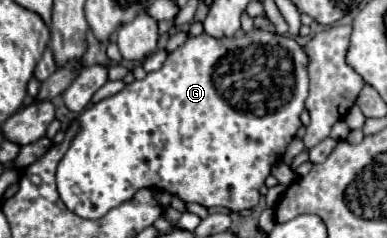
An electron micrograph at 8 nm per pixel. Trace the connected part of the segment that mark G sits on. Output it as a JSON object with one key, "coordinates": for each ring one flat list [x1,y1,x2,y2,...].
{"coordinates":[[253,29,249,33,235,33,233,37,227,39,215,39,207,33,201,33,197,37,189,37,181,47,169,53,165,65,159,71,147,73,143,81,133,81,131,85,125,85,123,91,101,99,99,103,93,103,89,109,79,113,75,119,81,123,81,131,75,135,71,141,71,147,67,149,65,157,59,161,57,167,57,189,59,195,69,211,73,211,79,217,85,219,99,219,113,207,129,201,139,189,149,187,149,189,159,189,167,191,171,195,177,195,183,201,199,203,203,207,227,207,233,213,239,213,243,209,253,209,259,203,259,187,265,183,265,177,271,173,271,167,283,157,287,145,295,137,297,129,301,127,299,115,305,109,305,99,307,99,307,89,309,89,309,77,307,77,307,55,303,47,287,35,277,35,265,29]]}

